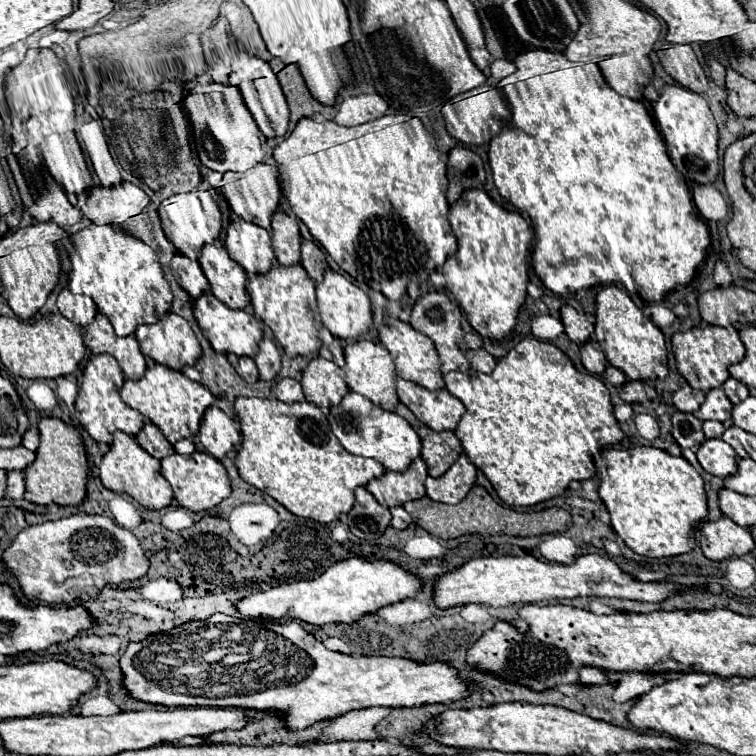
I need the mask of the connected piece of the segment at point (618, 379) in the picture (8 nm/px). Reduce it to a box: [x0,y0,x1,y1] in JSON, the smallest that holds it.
[603,366,625,386]

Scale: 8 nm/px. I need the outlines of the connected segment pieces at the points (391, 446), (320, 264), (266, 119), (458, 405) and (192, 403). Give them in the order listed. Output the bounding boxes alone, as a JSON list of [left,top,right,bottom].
[[327,392,421,472],[301,240,327,282],[229,52,289,138],[397,378,465,432],[121,364,215,444]]

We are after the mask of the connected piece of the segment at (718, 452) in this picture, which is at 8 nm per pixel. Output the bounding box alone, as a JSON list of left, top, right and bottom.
[697,438,737,478]

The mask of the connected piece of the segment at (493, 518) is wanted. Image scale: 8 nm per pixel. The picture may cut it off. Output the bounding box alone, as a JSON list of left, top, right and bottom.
[403,486,571,540]

